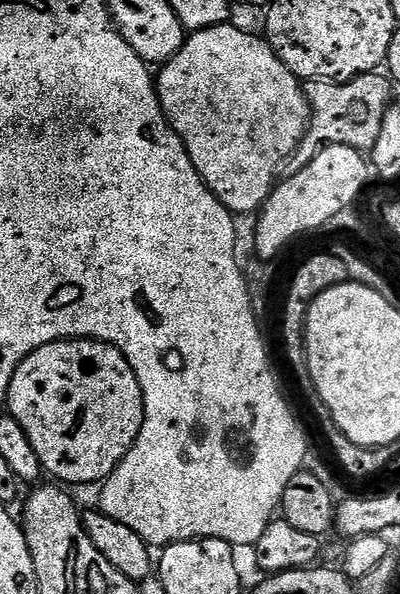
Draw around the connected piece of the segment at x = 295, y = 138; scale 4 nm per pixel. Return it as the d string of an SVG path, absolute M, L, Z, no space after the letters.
M227 22L220 26L212 26L199 32L189 33L177 54L161 65L156 72L158 101L162 107L162 112L166 115L166 121L172 126L174 133L184 142L188 154L192 158L192 166L196 166L202 181L212 190L214 197L232 214L239 214L238 212L254 214L261 209L279 179L280 169L290 159L291 154L298 149L308 127L309 104L305 100L303 85L297 76L290 73L288 66L284 66L284 62L280 62L280 58L275 54L269 43L261 35L258 36L253 36L252 33L237 28L234 22Z

